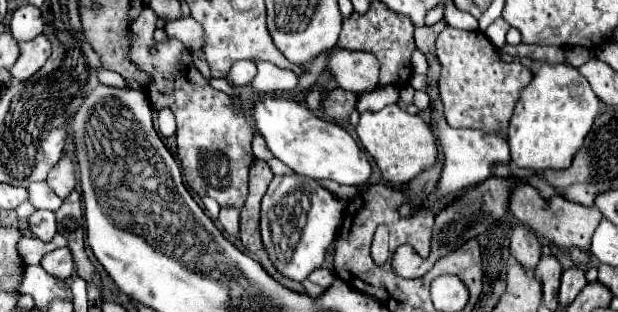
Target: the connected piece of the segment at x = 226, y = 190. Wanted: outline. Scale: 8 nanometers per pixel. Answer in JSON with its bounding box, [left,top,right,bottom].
[129,38,253,208]

